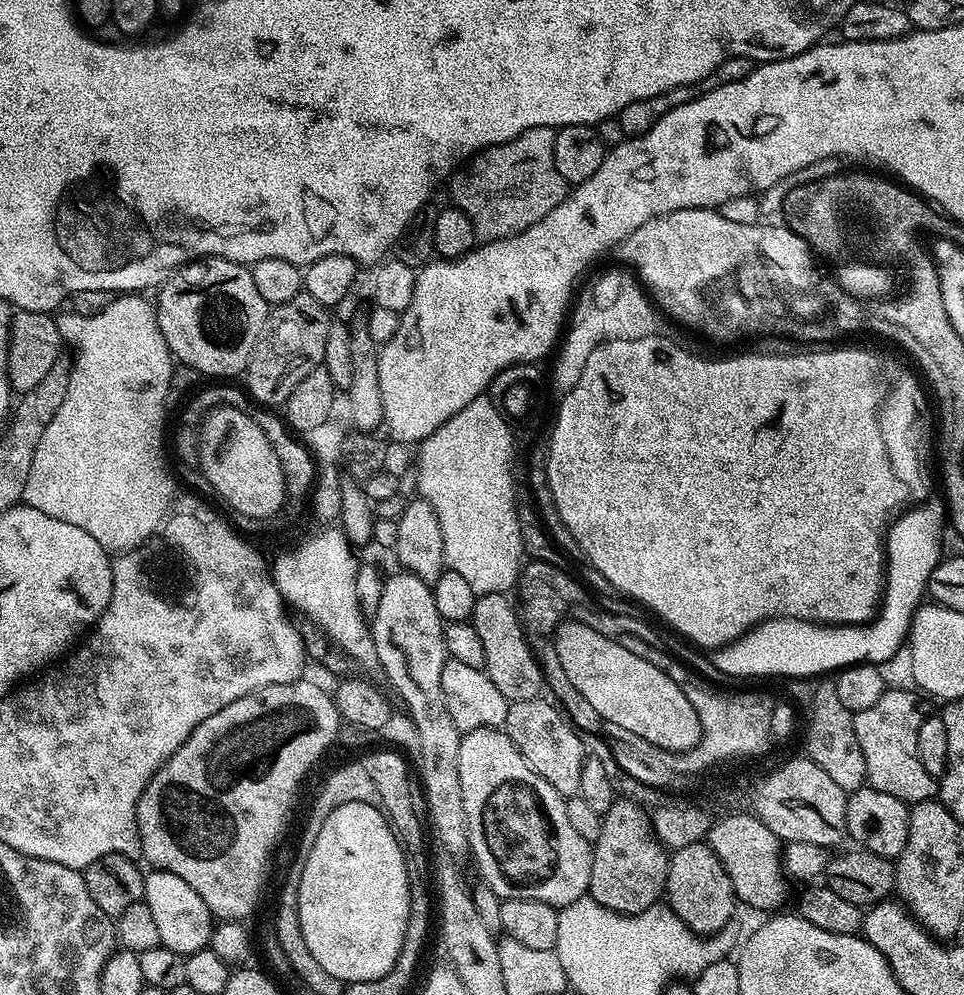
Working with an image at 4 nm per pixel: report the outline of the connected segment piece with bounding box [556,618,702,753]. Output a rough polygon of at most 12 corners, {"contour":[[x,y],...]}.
{"contour":[[572,618],[562,667],[594,710],[667,753],[701,741],[685,689]]}

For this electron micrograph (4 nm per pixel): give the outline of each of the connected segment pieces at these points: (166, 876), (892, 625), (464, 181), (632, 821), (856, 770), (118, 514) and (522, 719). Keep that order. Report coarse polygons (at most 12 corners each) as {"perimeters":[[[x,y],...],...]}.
{"perimeters":[[[144,877],[163,947],[186,958],[211,945],[213,914],[178,878]],[[945,501],[886,532],[871,622],[766,620],[713,651],[724,676],[820,678],[883,665],[942,559]],[[555,128],[471,157],[451,203],[481,241],[542,222],[570,185]],[[640,804],[602,816],[587,895],[637,916],[665,895],[666,848]],[[835,679],[812,696],[806,756],[844,792],[865,787],[854,713]],[[144,294],[76,347],[23,503],[139,549],[177,499],[174,357]],[[551,699],[511,701],[502,728],[560,796],[586,747]]]}

